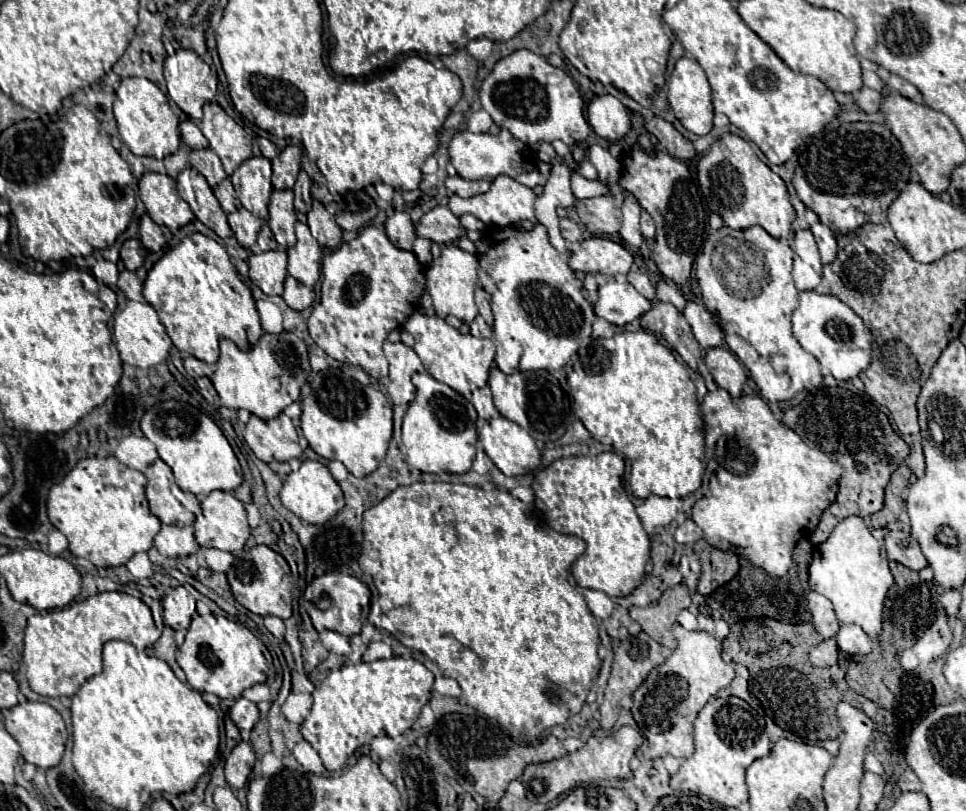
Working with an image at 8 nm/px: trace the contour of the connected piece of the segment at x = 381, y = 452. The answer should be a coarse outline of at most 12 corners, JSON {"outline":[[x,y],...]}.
{"outline":[[340,368],[318,372],[302,432],[326,460],[372,474],[392,406]]}

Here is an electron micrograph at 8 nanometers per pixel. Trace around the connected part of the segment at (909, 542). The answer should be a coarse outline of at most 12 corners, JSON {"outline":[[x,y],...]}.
{"outline":[[900,530],[884,538],[888,560],[920,572],[928,566],[918,542]]}

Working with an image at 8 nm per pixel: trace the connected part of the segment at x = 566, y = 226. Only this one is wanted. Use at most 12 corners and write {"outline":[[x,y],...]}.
{"outline":[[572,218],[560,220],[560,230],[568,242],[580,242],[584,238]]}

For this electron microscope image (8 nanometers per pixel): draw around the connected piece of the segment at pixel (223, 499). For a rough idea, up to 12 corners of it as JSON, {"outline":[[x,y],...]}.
{"outline":[[230,492],[202,502],[208,530],[202,548],[238,552],[250,526],[244,504]]}

